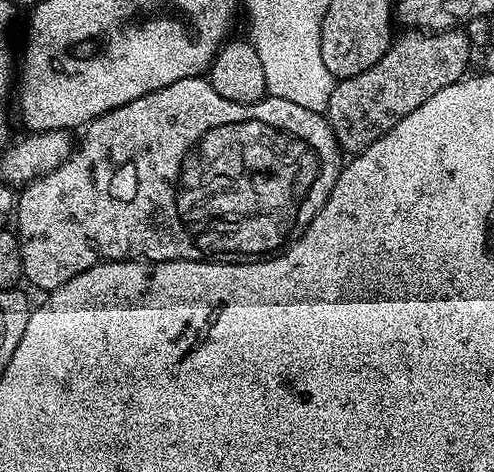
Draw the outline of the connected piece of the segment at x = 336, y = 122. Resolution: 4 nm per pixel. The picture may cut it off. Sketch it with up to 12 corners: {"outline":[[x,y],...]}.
{"outline":[[462,30],[398,36],[325,118],[364,151],[468,72]]}

